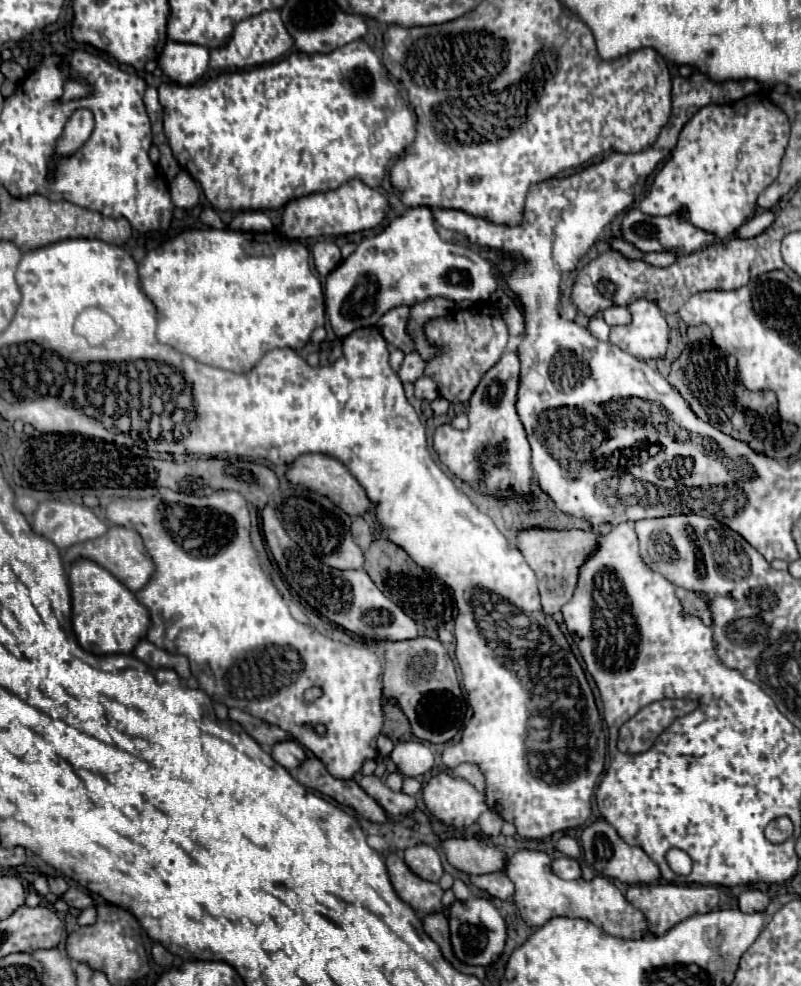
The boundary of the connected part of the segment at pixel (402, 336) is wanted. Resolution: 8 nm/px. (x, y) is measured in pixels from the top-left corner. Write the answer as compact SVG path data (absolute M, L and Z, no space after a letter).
M399 305L399 307L393 307L391 311L387 311L379 319L379 329L381 329L385 341L391 343L393 347L401 349L405 355L415 351L415 343L411 339L411 333L407 331L409 317L411 317L411 307Z

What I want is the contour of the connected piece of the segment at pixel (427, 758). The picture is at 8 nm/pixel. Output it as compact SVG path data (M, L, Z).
M427 741L397 743L395 749L389 755L377 757L377 763L383 763L385 759L391 759L401 775L417 777L417 775L423 775L423 773L431 771L435 765L434 753L430 747L433 746Z

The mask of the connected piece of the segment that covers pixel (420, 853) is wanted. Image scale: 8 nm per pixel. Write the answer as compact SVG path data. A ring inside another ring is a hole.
M415 845L415 847L409 847L403 855L407 867L421 879L425 881L433 881L437 883L443 875L443 865L441 865L441 859L437 855L437 851L429 845Z

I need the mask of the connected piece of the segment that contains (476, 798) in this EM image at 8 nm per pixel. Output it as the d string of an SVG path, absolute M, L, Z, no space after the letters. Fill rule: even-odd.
M445 771L425 783L423 801L437 819L453 827L473 825L487 809L483 793L465 779L453 777Z

